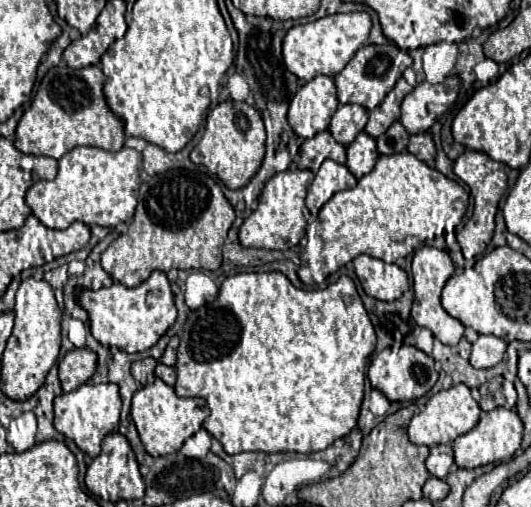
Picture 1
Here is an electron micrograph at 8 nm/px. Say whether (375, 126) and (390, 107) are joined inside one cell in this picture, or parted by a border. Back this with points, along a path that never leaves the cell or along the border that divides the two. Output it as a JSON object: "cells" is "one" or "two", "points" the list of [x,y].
{"cells":"one","points":[[372,118],[385,119]]}

